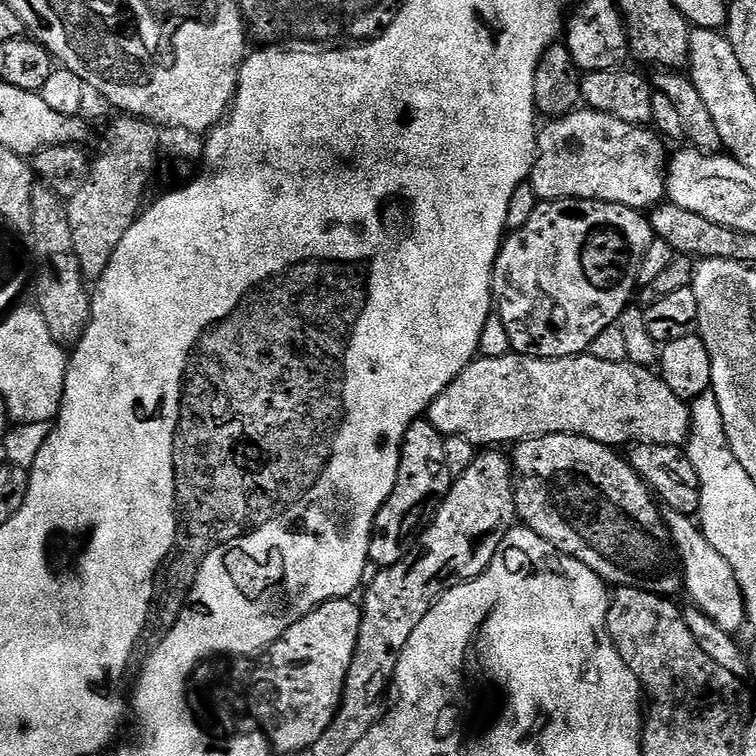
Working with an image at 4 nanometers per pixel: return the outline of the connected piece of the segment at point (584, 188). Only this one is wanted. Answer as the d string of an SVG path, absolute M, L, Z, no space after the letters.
M587 106L545 124L536 138L536 161L530 177L537 201L605 200L650 210L665 199L670 148L651 127L627 124Z

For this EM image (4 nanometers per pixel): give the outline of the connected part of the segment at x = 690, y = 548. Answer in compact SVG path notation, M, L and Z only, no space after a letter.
M664 512L664 523L668 525L668 533L672 536L672 545L676 548L676 555L680 557L680 567L682 569L682 588L688 596L691 603L698 610L702 610L702 614L706 614L706 618L711 618L715 624L722 626L722 630L736 634L739 633L740 627L745 627L745 612L744 612L744 596L742 590L739 589L738 581L734 576L730 563L722 558L714 550L713 546L703 536L703 530L699 523L693 517L683 516L677 512Z

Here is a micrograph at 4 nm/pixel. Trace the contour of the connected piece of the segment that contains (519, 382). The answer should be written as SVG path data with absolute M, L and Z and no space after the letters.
M591 354L566 358L481 355L467 364L462 374L458 374L458 378L454 378L438 398L434 398L426 419L440 431L441 436L461 436L477 446L512 446L521 440L559 432L585 436L594 442L613 446L627 446L633 442L680 446L687 441L692 428L689 405L678 398L678 394L674 394L674 390L670 390L652 368L627 362L602 362L602 358L594 358Z

